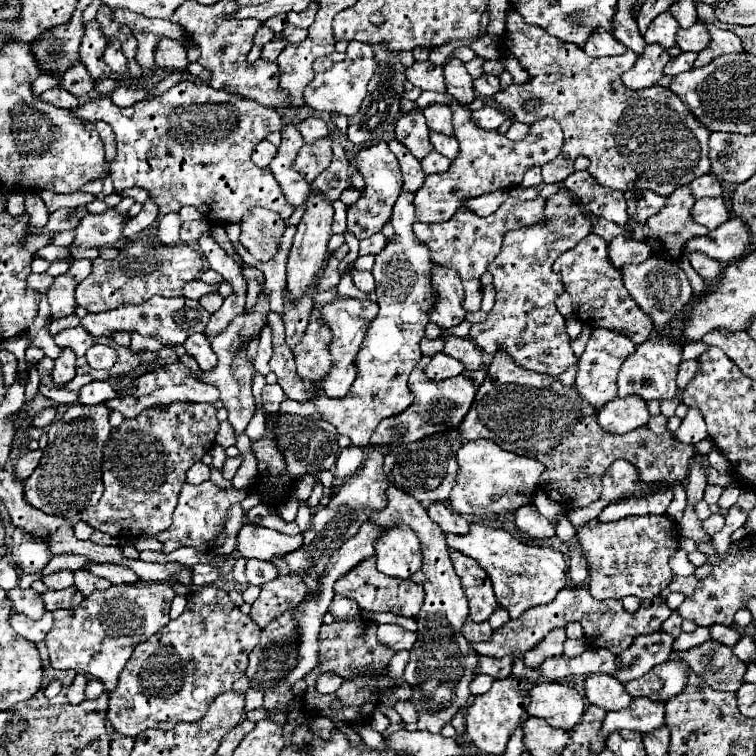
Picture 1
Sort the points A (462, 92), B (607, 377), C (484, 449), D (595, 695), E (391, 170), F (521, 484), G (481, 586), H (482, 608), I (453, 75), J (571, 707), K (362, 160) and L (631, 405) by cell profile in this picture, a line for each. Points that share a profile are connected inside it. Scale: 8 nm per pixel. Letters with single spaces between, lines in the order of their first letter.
A I
B
C F
D
E K
G H
J
L

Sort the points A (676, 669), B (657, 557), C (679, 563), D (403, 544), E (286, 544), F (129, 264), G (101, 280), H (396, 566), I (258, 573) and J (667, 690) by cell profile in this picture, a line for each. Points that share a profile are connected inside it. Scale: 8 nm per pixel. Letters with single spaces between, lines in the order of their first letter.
A J
B
C
D H
E
F G
I

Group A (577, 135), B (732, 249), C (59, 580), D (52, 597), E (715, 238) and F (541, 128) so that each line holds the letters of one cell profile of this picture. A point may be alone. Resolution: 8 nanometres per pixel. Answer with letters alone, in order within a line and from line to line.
A
B E
C
D
F

